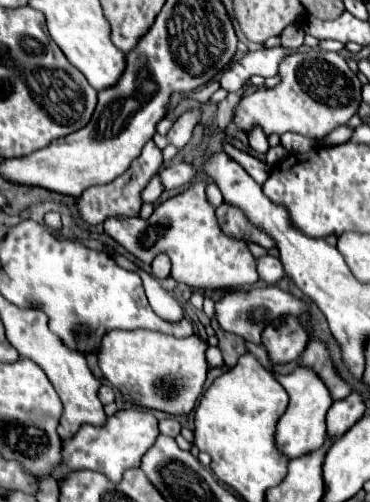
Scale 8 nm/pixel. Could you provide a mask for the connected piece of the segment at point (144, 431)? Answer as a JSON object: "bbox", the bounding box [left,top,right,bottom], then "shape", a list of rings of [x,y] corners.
{"bbox":[53,410,159,482],"shape":[[[119,410],[113,416],[107,418],[107,424],[97,428],[97,426],[81,426],[81,430],[71,438],[69,442],[65,440],[63,444],[63,464],[53,472],[55,480],[61,482],[61,476],[71,472],[71,470],[99,470],[101,474],[107,474],[109,480],[119,482],[123,472],[127,468],[137,468],[141,464],[141,456],[153,446],[153,442],[159,436],[157,428],[157,418],[151,412],[141,412],[141,410]]]}

